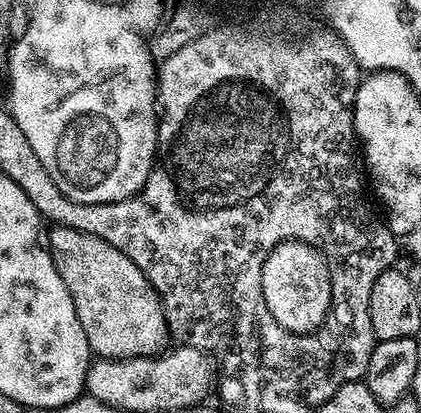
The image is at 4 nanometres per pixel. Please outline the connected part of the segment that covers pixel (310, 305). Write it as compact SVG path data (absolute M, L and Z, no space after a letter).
M284 241L268 255L261 271L262 294L276 322L292 333L316 332L329 312L333 297L329 265L316 246L302 241Z

